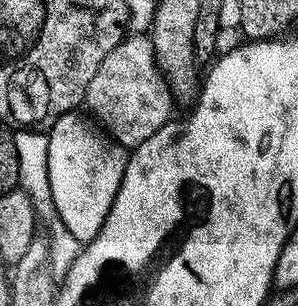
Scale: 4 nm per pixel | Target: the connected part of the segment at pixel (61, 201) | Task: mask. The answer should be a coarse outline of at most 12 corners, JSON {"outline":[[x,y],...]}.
{"outline":[[75,111],[49,125],[51,198],[70,234],[98,234],[129,153]]}

